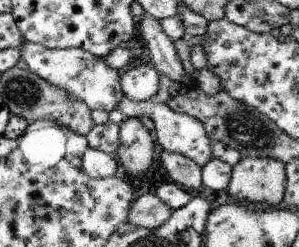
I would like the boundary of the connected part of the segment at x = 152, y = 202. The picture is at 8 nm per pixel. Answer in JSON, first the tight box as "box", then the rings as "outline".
{"box":[126,193,172,229],"outline":[[[143,193],[131,204],[126,221],[129,224],[148,229],[161,226],[172,210],[155,195]]]}

